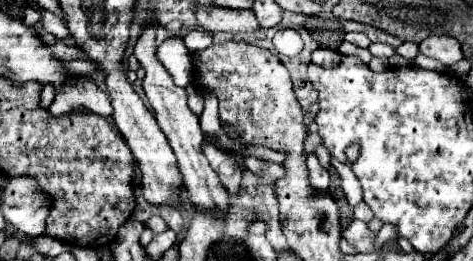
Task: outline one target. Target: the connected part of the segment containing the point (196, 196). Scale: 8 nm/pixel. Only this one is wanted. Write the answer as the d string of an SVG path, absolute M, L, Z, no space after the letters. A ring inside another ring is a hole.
M149 21L147 27L141 29L141 35L139 35L137 45L135 45L133 55L137 57L137 61L145 69L145 77L141 81L141 87L145 91L145 97L147 97L149 105L155 111L155 119L157 119L161 131L167 135L169 145L171 145L171 149L177 157L179 171L183 175L183 183L189 191L189 199L193 201L193 205L203 207L203 209L213 209L213 211L225 211L229 207L227 191L219 183L217 173L211 169L209 161L203 155L203 145L201 145L203 143L203 133L199 129L199 117L195 113L191 113L191 109L187 107L187 91L183 87L177 87L173 83L169 71L159 63L155 35L157 35L157 23Z

